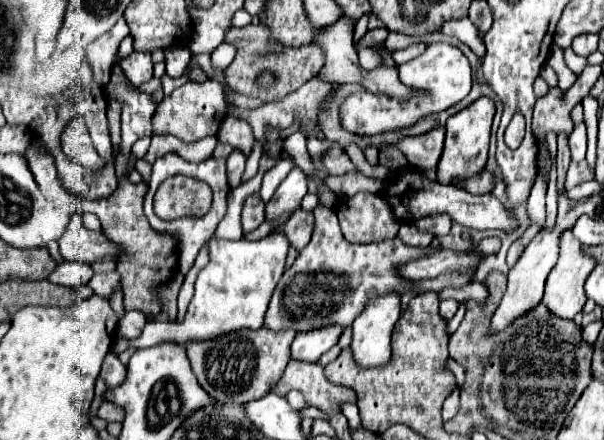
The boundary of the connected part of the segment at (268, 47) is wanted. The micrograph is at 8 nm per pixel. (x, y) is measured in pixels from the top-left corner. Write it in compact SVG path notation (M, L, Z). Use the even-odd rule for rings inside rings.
M250 23L248 27L230 27L226 29L226 43L236 47L236 57L234 61L224 69L224 79L226 85L232 91L238 91L248 97L260 97L262 101L282 101L288 93L296 91L302 87L308 79L312 79L320 67L322 67L322 51L312 45L302 45L302 47L282 47L280 43L274 43L270 35L266 35L266 27L262 23ZM262 67L270 67L274 75L278 75L278 83L270 87L270 91L262 91L254 79Z

